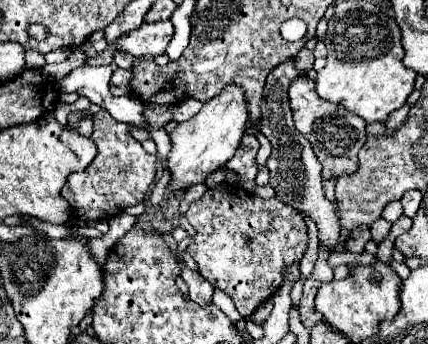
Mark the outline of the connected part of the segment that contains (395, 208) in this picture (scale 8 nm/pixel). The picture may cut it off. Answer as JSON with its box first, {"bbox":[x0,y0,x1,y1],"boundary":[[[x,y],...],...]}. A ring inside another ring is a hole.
{"bbox":[383,201,403,223],"boundary":[[[399,201],[387,203],[385,209],[383,209],[383,219],[387,219],[389,223],[395,223],[401,215],[403,215],[403,209],[401,209],[401,203]]]}

